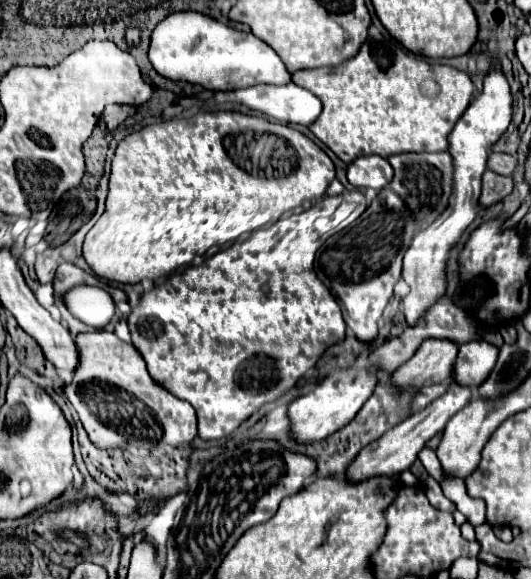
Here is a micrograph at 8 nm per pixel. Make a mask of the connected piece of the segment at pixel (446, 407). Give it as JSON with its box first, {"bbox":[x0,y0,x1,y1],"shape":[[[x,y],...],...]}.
{"bbox":[348,383,472,481],"shape":[[[450,383],[448,391],[440,399],[436,399],[434,403],[430,403],[426,409],[412,413],[412,417],[408,417],[406,421],[402,421],[394,429],[386,431],[384,437],[380,437],[378,441],[374,441],[368,447],[364,447],[358,453],[358,457],[352,461],[352,465],[348,467],[348,477],[352,481],[362,481],[362,479],[372,477],[372,475],[398,475],[398,473],[406,471],[416,461],[416,455],[420,453],[420,449],[424,447],[424,443],[430,437],[434,437],[436,433],[440,433],[446,427],[448,419],[456,411],[460,411],[470,401],[470,397],[472,397],[472,389],[460,387],[456,383]]]}

